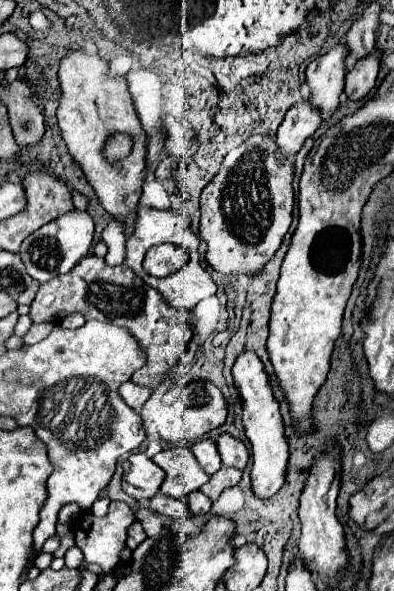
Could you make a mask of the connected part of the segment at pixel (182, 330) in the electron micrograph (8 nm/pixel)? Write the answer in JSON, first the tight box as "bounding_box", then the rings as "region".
{"bounding_box":[29,254,193,386],"region":[[[93,254],[85,256],[85,260],[81,260],[69,274],[39,284],[37,296],[31,302],[29,318],[33,322],[61,322],[71,312],[81,312],[87,320],[103,320],[121,326],[141,342],[146,361],[131,377],[131,381],[138,385],[153,386],[163,382],[193,338],[193,328],[183,320],[177,308],[165,302],[161,292],[149,288],[131,268],[123,264],[107,266],[103,258]]]}

